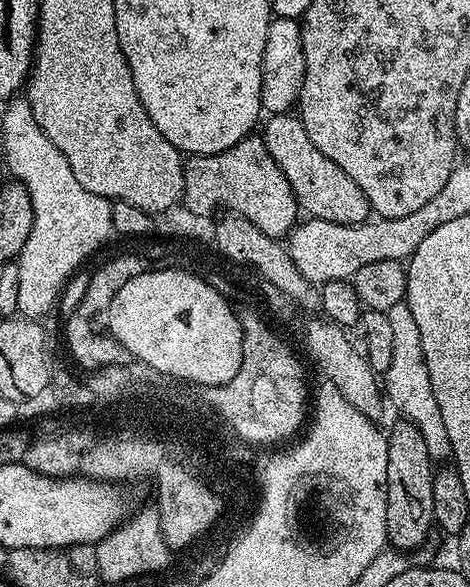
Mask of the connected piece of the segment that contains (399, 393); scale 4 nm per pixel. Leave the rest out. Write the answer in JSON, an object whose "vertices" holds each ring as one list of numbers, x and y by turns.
{"vertices":[[406,300,397,303,387,313,393,331,393,360,385,374,385,397,400,409,402,420,411,421,417,431,425,438,425,447,429,447,432,462,443,463,452,456,449,443,449,431,441,420,441,407,433,396,433,383,429,383,429,367,425,367,425,351,421,351,421,331,417,331,417,322,413,320,413,311,409,311]]}

